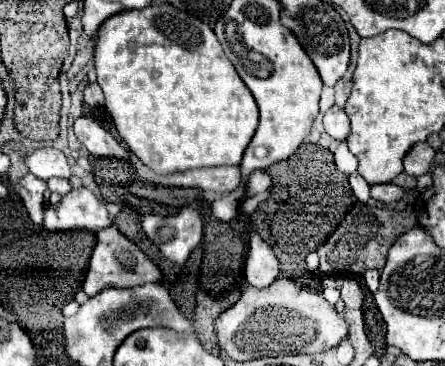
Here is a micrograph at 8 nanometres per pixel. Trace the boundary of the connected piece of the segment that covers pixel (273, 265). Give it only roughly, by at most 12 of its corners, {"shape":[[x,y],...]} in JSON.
{"shape":[[255,230],[243,272],[255,288],[269,286],[279,260]]}

